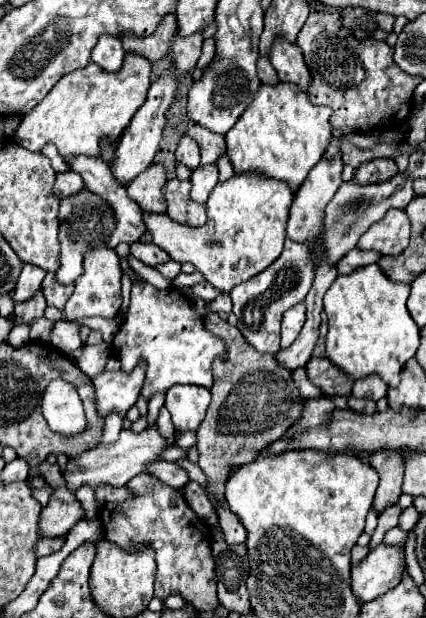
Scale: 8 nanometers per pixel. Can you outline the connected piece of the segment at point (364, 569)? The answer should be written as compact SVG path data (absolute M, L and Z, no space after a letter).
M381 544L375 550L371 550L365 560L351 566L351 588L353 588L353 594L359 598L359 602L371 602L381 594L385 594L387 590L395 588L401 582L403 558L405 558L403 548Z

